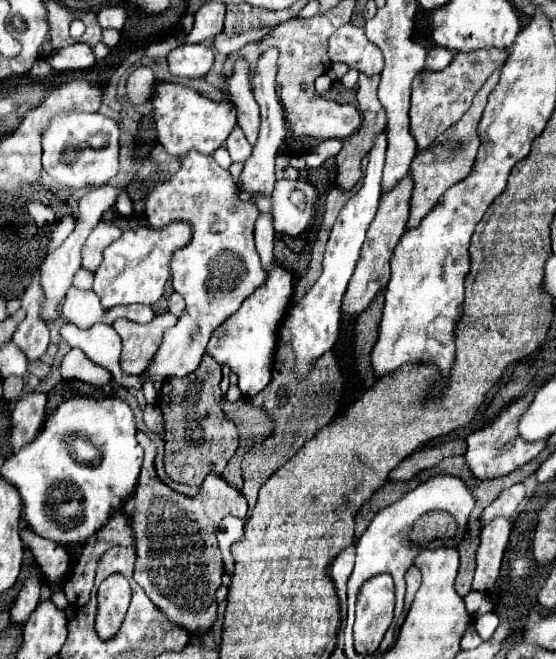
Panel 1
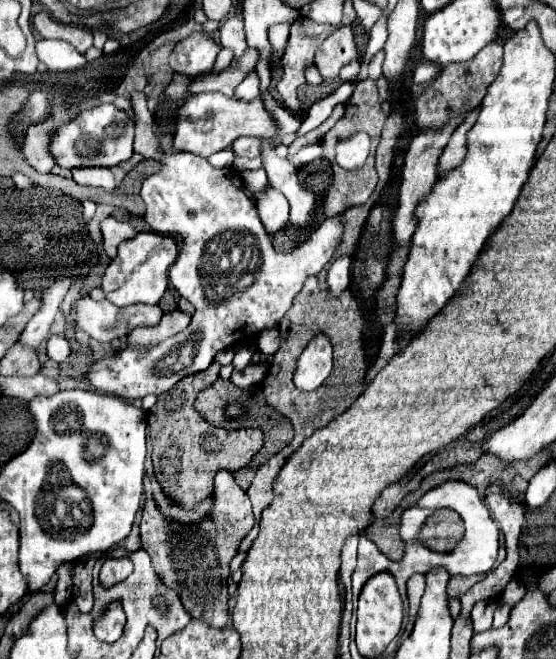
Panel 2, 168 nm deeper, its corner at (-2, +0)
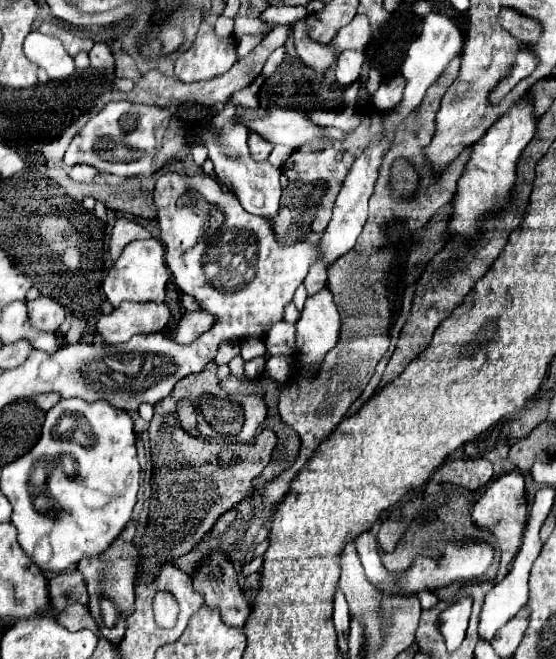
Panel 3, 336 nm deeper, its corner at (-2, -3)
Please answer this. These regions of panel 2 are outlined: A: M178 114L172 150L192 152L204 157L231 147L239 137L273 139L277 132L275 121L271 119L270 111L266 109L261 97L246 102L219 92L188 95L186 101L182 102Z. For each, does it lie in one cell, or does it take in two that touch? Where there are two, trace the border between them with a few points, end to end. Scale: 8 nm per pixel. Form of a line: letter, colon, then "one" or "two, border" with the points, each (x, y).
A: one

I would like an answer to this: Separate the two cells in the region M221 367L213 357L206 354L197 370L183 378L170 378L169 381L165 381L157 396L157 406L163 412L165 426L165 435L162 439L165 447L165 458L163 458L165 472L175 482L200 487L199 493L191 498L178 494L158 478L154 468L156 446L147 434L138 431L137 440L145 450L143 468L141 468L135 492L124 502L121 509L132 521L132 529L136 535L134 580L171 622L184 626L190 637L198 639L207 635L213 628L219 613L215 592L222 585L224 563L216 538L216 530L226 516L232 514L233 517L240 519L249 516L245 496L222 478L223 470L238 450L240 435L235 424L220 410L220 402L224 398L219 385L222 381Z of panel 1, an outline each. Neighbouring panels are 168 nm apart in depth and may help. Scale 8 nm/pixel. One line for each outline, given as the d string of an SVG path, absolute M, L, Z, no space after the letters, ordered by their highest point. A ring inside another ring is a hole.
M206 354L193 373L183 378L170 378L163 383L157 396L157 406L163 412L165 435L163 442L164 469L171 480L200 487L208 474L222 475L229 460L238 450L240 435L231 420L220 410L224 398L219 383L222 381L221 365Z
M138 431L137 440L145 450L143 468L141 468L135 492L124 502L121 509L132 521L132 529L136 535L134 580L171 622L184 626L190 637L199 639L207 635L208 631L213 628L217 613L219 613L217 612L218 602L215 601L215 592L222 585L224 563L216 538L216 530L219 528L221 520L231 514L240 519L247 518L249 516L248 503L242 492L229 485L218 473L208 474L200 486L199 493L194 497L178 494L166 486L156 474L154 468L156 446L153 441L142 431Z

